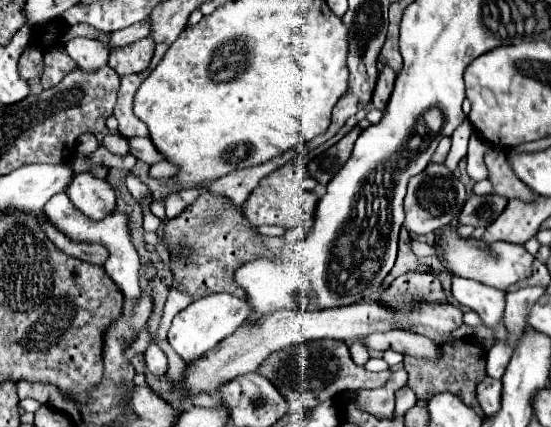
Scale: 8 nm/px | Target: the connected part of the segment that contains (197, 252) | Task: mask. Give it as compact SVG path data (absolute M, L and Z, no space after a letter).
M206 187L198 189L198 199L188 205L178 217L170 219L164 227L164 243L170 251L174 241L186 241L190 245L190 257L186 261L174 261L170 257L170 269L176 281L176 289L186 289L196 299L210 293L232 293L236 297L246 299L246 293L234 281L234 271L250 261L262 257L280 257L284 239L282 237L264 237L256 233L254 227L246 225L242 217L242 209L238 205L226 205L222 197L214 197Z

